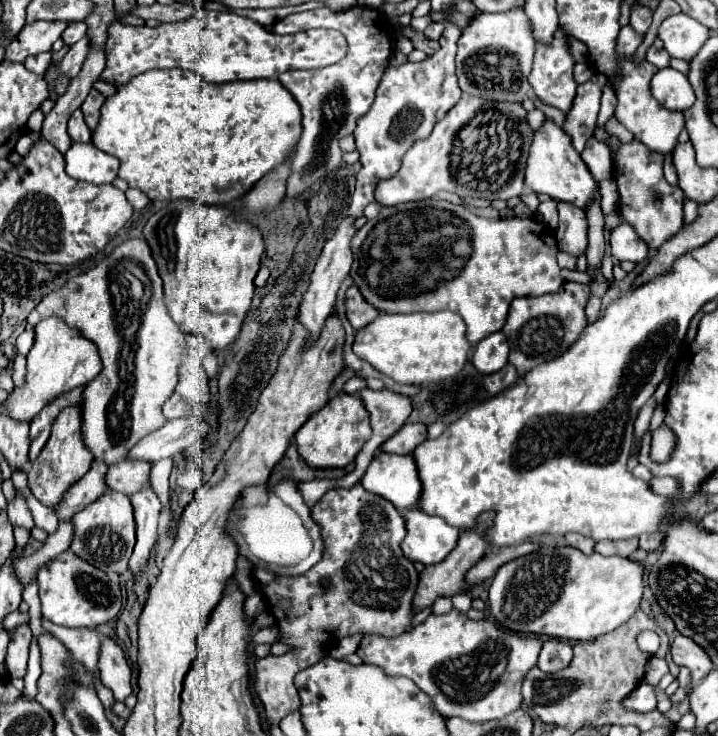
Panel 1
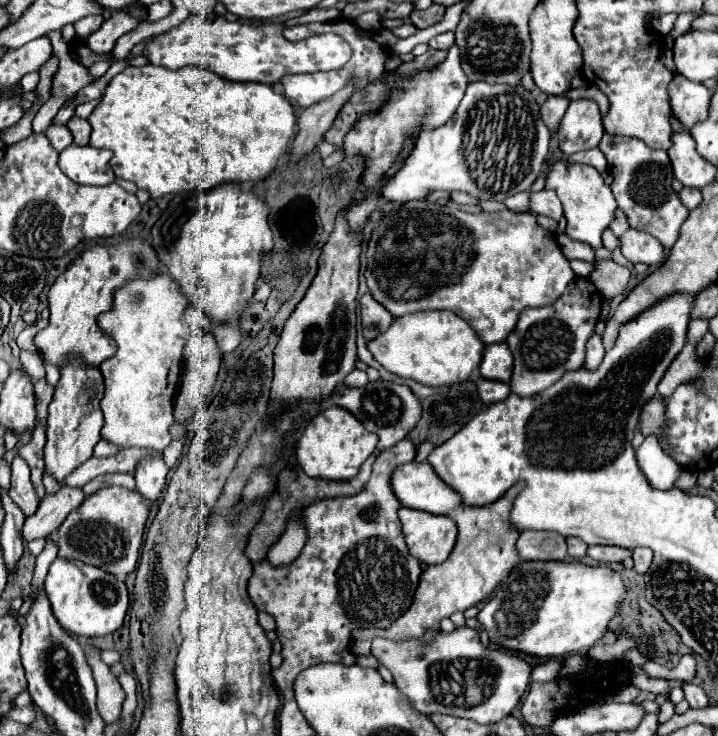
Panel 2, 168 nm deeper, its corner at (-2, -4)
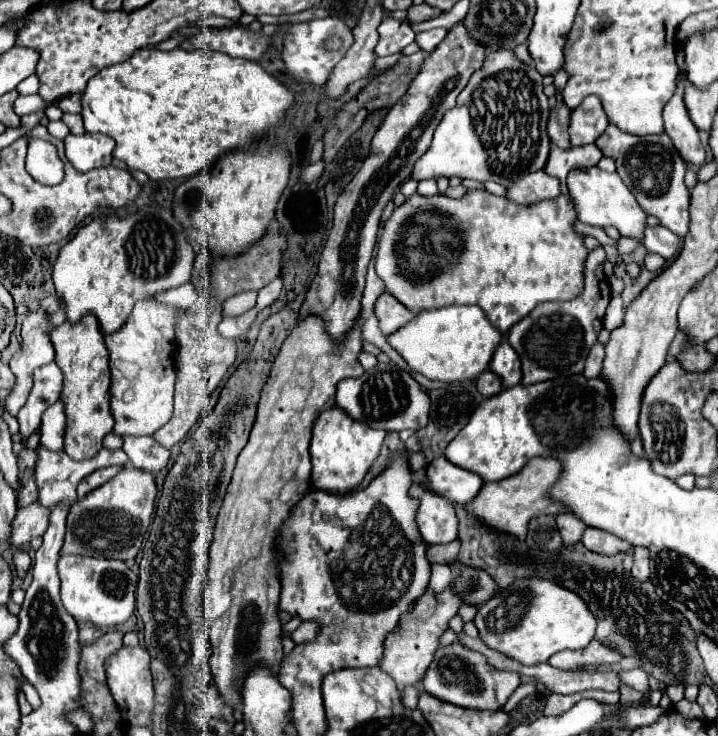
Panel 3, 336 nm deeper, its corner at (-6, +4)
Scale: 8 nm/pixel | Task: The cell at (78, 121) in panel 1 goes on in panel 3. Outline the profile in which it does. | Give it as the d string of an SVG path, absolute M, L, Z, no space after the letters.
M64 113L62 121L70 127L70 133L74 133L74 135L82 135L82 133L84 133L84 125L82 125L82 117L80 117L80 115Z

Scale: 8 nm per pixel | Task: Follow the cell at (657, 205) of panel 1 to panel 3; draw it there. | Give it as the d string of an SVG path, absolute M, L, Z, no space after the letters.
M608 125L608 129L596 139L600 151L606 157L616 161L616 171L632 191L640 207L644 207L646 215L654 215L660 225L674 231L674 235L684 237L688 233L688 205L690 205L690 191L684 185L686 163L682 161L680 153L672 145L666 133L660 135L630 135L620 131L616 125Z

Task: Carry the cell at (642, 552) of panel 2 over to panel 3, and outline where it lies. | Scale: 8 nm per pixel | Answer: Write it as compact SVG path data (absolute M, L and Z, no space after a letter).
M634 547L634 567L630 571L638 581L646 581L650 575L648 567L648 549L646 547Z

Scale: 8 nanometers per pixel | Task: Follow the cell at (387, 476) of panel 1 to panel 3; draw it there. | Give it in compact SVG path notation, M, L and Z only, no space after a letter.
M444 455L426 465L424 487L436 495L450 499L452 503L464 505L476 497L482 487L482 479L472 471L452 465Z

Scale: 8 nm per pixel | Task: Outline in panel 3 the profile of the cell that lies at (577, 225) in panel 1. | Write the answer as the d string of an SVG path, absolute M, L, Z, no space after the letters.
M536 171L534 175L526 175L518 183L508 189L508 199L520 205L532 205L546 199L556 199L560 195L560 179L548 175L546 171Z

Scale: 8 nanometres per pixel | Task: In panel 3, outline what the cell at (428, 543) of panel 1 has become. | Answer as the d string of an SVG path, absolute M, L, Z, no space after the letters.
M420 481L412 483L408 495L420 501L416 511L416 523L422 539L428 545L452 543L458 537L458 517L454 505L448 499L430 493L422 487Z

